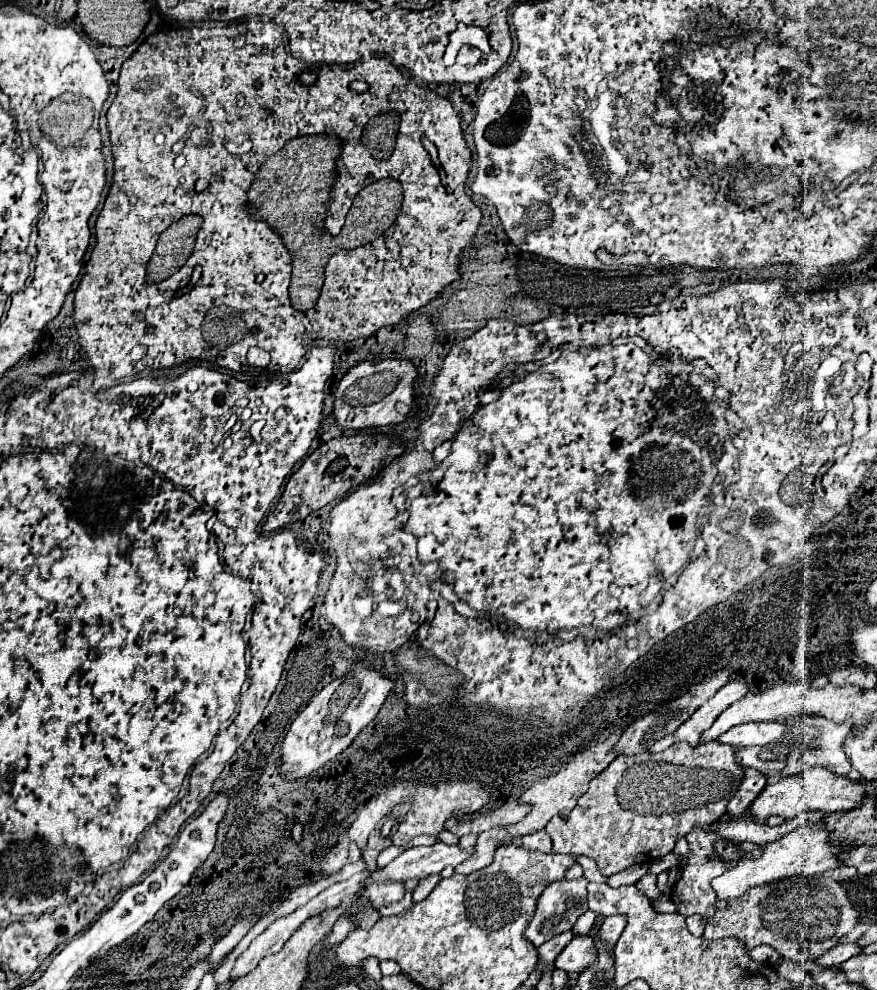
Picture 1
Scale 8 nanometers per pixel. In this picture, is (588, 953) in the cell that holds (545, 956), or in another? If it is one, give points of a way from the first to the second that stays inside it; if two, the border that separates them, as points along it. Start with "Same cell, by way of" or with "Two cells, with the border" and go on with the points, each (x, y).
Two cells, with the border (554, 968), (555, 958), (558, 957), (558, 955), (564, 950), (564, 947), (566, 947), (566, 945), (570, 943), (570, 941), (575, 937), (575, 935)

